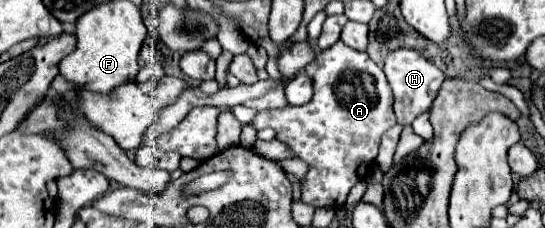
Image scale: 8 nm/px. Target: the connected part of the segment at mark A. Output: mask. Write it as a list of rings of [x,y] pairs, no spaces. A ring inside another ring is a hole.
[[[336,41],[332,47],[318,51],[312,65],[308,65],[306,75],[312,79],[314,97],[302,107],[284,107],[272,113],[260,113],[250,123],[254,129],[270,127],[276,131],[276,139],[286,143],[290,151],[308,165],[302,185],[302,201],[314,207],[342,207],[346,203],[348,191],[362,181],[374,167],[378,155],[380,137],[396,125],[396,115],[392,111],[392,89],[386,81],[384,71],[368,57],[368,53],[354,51],[352,47]]]

